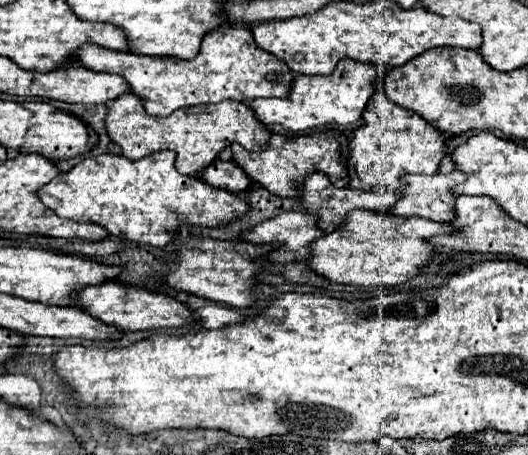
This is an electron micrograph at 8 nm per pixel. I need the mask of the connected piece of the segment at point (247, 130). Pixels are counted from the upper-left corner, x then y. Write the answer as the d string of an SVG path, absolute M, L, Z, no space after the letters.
M134 93L120 95L112 107L108 107L106 129L110 139L122 147L122 155L128 159L144 159L144 155L156 151L176 151L178 153L178 171L184 175L196 175L204 171L210 163L218 159L218 153L232 143L240 143L248 151L262 151L268 147L270 131L262 125L254 111L242 101L222 101L198 107L184 107L174 111L168 117L146 115L142 99Z

